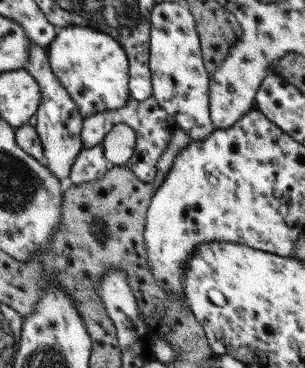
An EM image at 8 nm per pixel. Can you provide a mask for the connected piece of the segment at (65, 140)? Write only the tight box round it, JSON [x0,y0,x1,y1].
[23,41,84,179]

